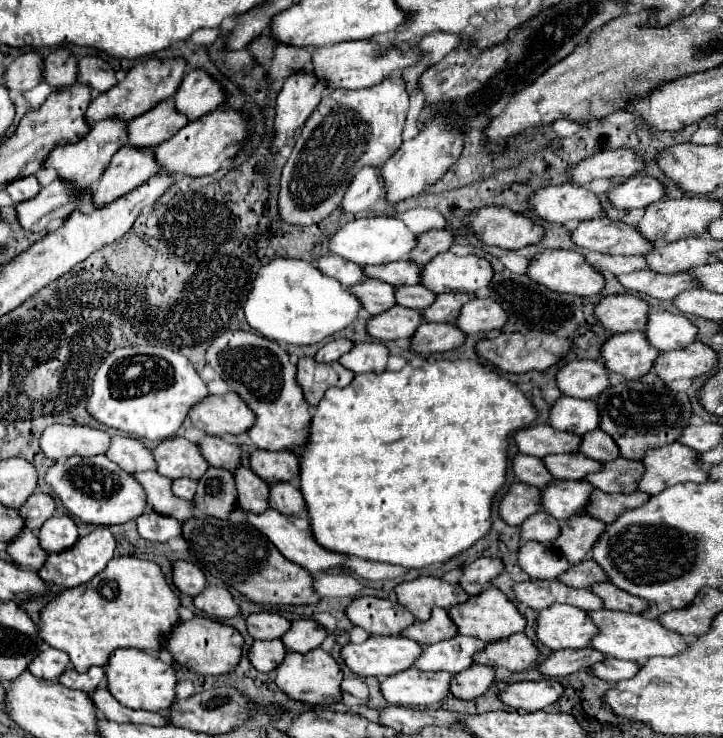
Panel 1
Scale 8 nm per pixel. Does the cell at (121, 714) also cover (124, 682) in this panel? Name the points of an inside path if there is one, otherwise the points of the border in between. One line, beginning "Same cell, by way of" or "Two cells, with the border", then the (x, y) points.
Two cells, with the border (105, 684), (109, 693), (121, 705), (129, 709), (162, 714), (167, 713)

